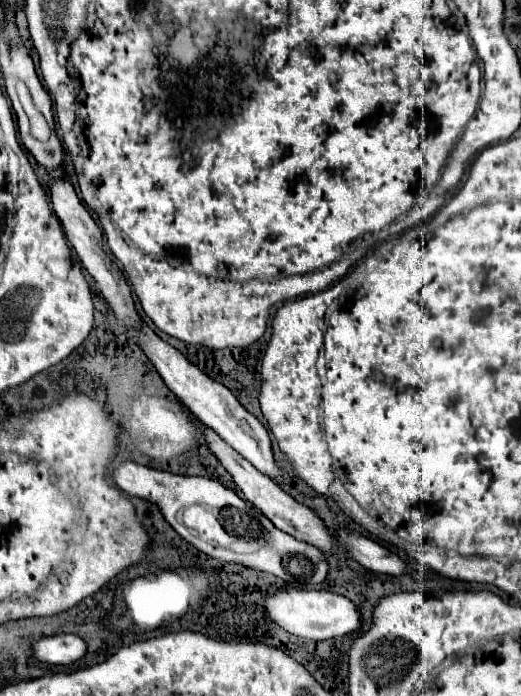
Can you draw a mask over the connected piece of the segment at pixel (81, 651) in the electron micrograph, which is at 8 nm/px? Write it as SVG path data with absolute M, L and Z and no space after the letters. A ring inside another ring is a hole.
M58 634L38 638L32 646L34 658L46 664L72 664L86 654L86 644L80 636Z

